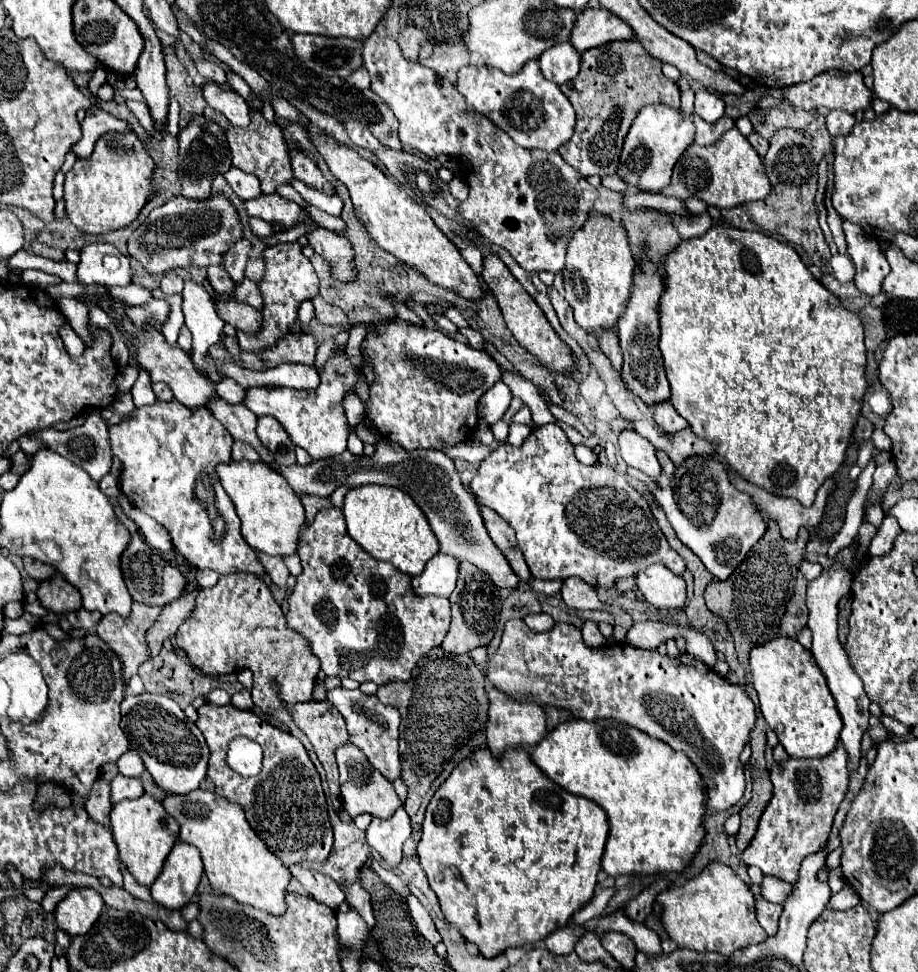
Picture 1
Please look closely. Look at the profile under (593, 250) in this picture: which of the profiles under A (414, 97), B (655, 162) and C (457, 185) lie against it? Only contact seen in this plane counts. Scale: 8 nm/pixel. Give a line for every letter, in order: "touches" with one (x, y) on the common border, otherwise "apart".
A: touches (578, 231)
B: apart
C: apart

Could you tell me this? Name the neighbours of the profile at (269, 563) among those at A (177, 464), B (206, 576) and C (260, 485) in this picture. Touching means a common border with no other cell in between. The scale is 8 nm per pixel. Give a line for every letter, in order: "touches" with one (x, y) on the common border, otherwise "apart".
A: touches (259, 562)
B: apart
C: touches (269, 554)

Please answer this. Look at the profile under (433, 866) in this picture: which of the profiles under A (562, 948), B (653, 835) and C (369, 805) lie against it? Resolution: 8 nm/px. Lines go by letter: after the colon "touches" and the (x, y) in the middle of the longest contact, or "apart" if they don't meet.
A: touches (555, 930)
B: touches (577, 795)
C: apart

